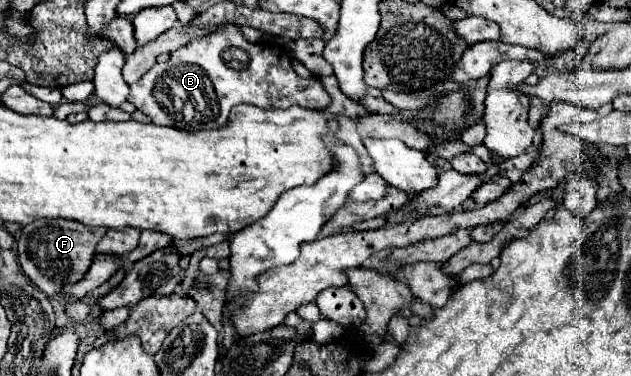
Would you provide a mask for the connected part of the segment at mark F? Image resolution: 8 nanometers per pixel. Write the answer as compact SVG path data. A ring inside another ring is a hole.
M42 218L22 228L16 246L18 262L34 286L48 296L56 296L64 284L74 284L84 278L94 260L96 244L104 234L104 228L88 228L76 220Z

